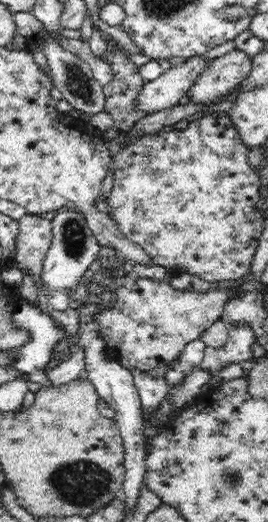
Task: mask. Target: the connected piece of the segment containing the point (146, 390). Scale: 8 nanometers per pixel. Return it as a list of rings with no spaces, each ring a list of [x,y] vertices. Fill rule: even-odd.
[[[134,369],[132,380],[138,390],[138,396],[141,399],[141,408],[143,417],[148,417],[156,409],[160,409],[160,403],[167,397],[170,387],[166,383],[165,376],[154,378],[148,372]]]

